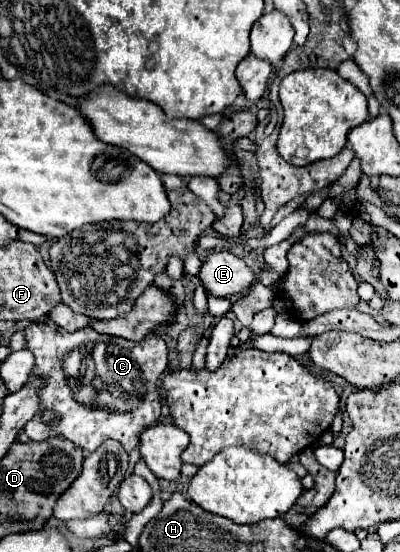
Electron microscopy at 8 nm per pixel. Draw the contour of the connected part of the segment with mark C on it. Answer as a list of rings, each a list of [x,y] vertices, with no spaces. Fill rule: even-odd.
[[[46,321],[42,325],[30,325],[26,329],[26,347],[34,353],[36,365],[32,369],[34,375],[42,375],[48,379],[48,385],[40,391],[40,411],[42,409],[54,409],[56,415],[60,417],[60,423],[56,427],[50,427],[50,423],[40,421],[40,413],[30,419],[24,425],[24,433],[32,441],[44,441],[52,435],[64,435],[70,439],[76,447],[92,453],[104,439],[116,439],[124,445],[126,451],[132,451],[138,441],[140,433],[146,431],[156,419],[160,417],[160,393],[158,393],[158,377],[164,373],[168,367],[168,347],[162,335],[158,333],[148,333],[142,341],[128,341],[122,337],[112,337],[112,335],[102,335],[88,329],[68,333],[62,327],[56,327],[52,321]],[[74,353],[74,371],[68,367],[68,357]]]

